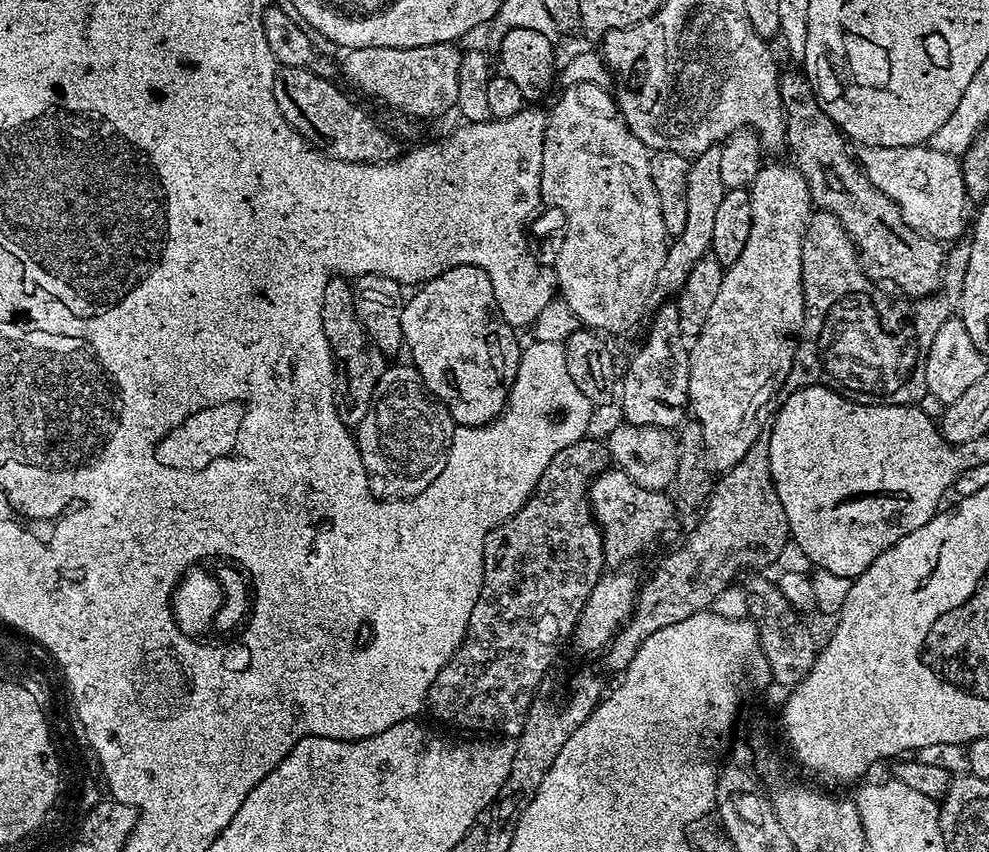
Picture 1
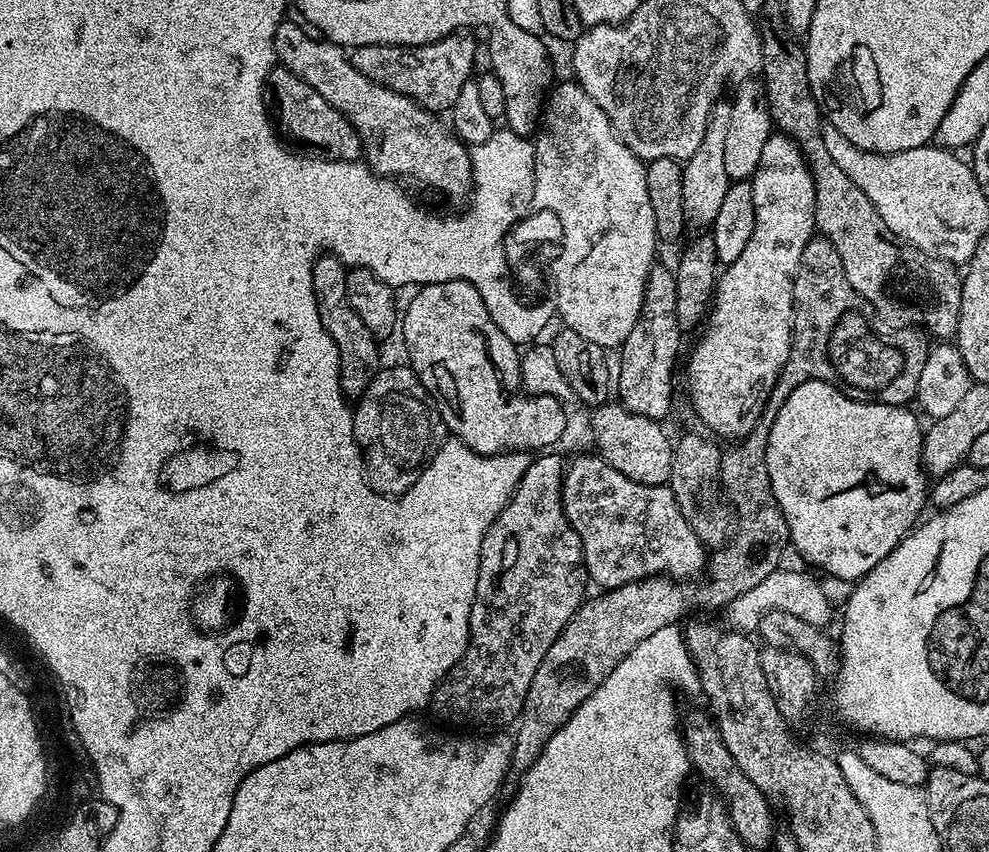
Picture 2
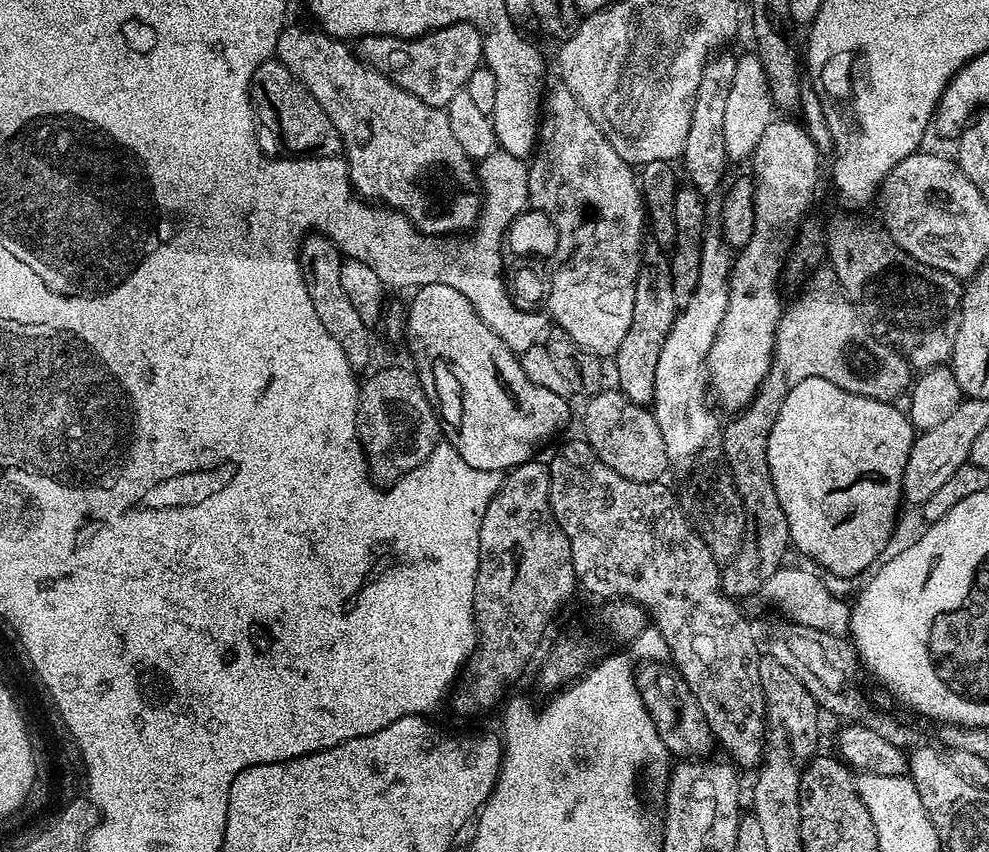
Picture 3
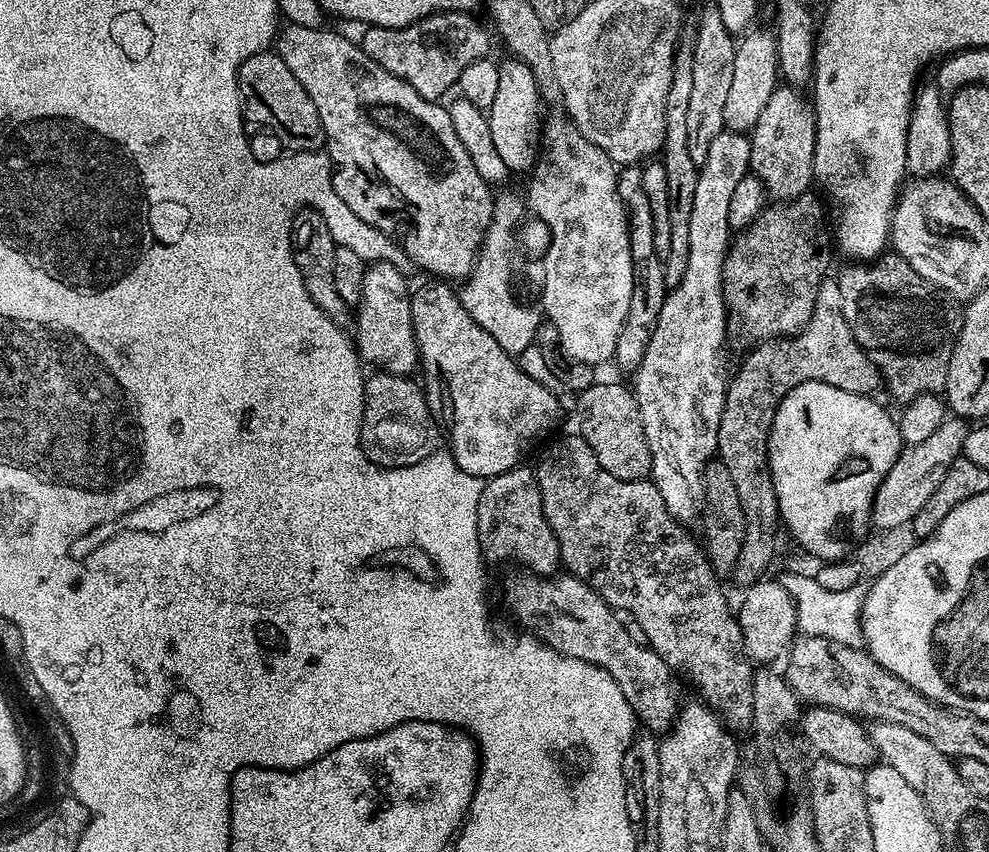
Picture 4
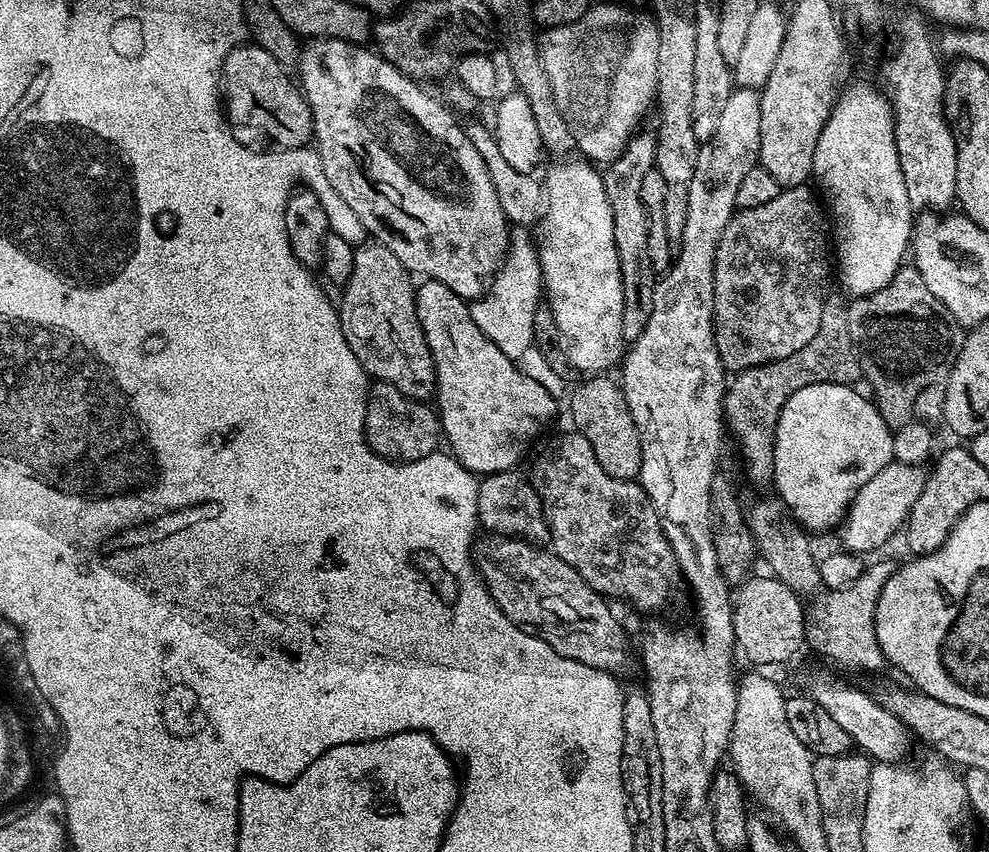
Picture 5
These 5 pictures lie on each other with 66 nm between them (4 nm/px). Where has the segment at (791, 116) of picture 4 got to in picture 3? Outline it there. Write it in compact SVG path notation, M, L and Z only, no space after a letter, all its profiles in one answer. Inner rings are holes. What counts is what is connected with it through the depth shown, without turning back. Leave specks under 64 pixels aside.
M773 118L770 126L762 130L762 139L758 141L758 146L750 157L750 165L752 164L750 175L753 184L756 185L754 234L750 242L746 242L746 246L735 253L732 271L728 274L726 314L722 314L722 326L718 326L718 334L714 338L714 346L710 346L707 363L711 395L715 403L717 405L720 403L728 414L735 414L751 404L754 394L760 389L760 384L766 378L772 365L772 351L776 348L776 328L780 324L782 315L780 271L786 268L786 253L790 248L790 237L797 225L809 215L808 207L816 196L816 179L820 176L820 160L822 160L822 154L814 146L803 123L796 121L795 124L792 118Z

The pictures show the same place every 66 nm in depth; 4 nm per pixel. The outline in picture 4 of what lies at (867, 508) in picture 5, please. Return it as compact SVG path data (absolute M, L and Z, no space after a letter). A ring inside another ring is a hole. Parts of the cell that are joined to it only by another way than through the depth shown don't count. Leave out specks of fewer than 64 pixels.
M946 418L926 442L905 447L900 456L890 466L886 478L878 486L876 497L872 499L871 523L877 529L893 528L903 524L911 524L914 514L922 510L922 505L930 499L930 494L938 490L942 478L946 478L946 470L955 460L961 459L968 442L969 425L959 418Z

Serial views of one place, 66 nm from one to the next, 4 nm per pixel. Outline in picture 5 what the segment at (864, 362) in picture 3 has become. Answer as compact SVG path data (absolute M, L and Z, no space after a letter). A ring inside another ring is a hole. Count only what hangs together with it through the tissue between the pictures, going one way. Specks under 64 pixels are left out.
M825 314L820 325L820 332L802 346L790 358L772 360L762 366L747 368L735 373L727 381L724 394L723 419L726 428L732 431L736 439L736 448L740 451L740 460L744 468L760 484L772 484L774 474L774 442L776 441L776 423L780 417L782 406L798 390L811 384L846 384L860 376L860 365L856 356L848 356L844 352L842 339L842 320L832 314Z

